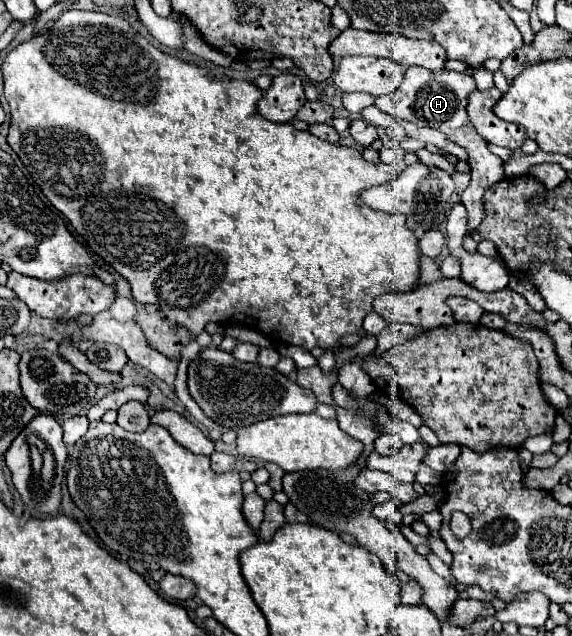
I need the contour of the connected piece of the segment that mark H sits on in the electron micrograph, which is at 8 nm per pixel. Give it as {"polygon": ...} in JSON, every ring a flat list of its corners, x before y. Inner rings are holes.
{"polygon":[[410,66,402,86,398,90,394,90,394,94,378,96,374,102,382,112,386,112,394,118,400,118,400,120,408,120,416,126,436,128,436,130,444,132,452,142,456,142,468,150,472,180,470,180,470,186,462,192,462,204,468,210,468,232,474,230,484,218,484,192,486,192,486,188,496,184,504,176,502,160,488,150,488,142,482,136,478,136,474,126,470,126,470,120,466,114,466,102,474,90,476,90,476,82,470,74,448,72,448,70,432,72,432,70,426,70,422,66]]}

